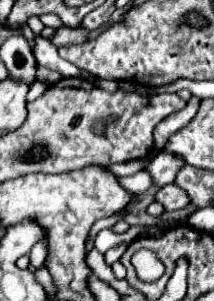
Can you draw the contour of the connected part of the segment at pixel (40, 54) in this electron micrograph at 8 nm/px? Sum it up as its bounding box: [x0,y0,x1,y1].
[33,35,91,81]

